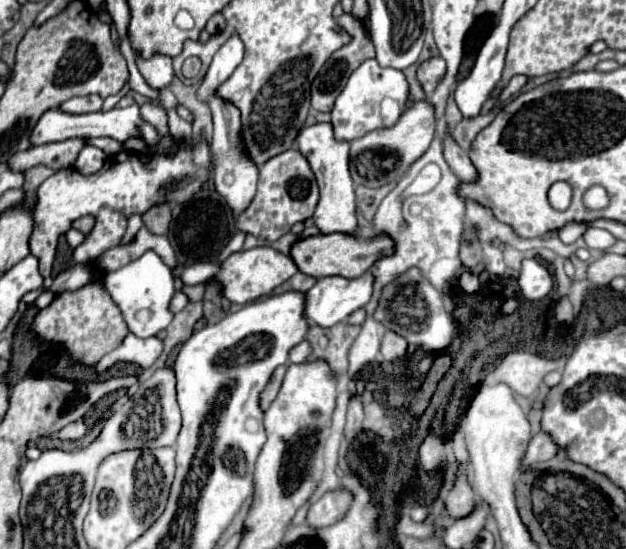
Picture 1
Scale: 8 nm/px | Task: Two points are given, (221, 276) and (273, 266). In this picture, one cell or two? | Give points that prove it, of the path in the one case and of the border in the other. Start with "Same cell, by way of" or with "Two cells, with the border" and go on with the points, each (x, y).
Same cell, by way of (245, 268), (270, 271)

